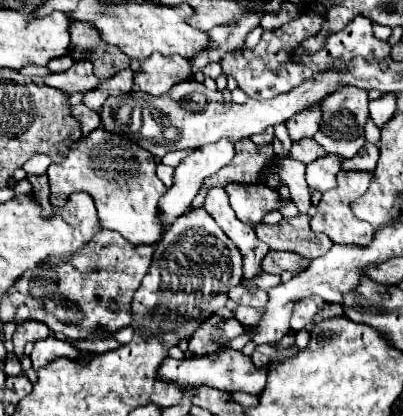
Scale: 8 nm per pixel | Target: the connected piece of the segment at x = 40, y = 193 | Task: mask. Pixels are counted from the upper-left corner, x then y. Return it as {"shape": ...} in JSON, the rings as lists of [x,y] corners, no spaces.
{"shape":[[[42,174],[42,176],[32,176],[28,178],[30,184],[32,184],[32,192],[36,196],[36,200],[40,202],[42,206],[42,216],[44,218],[50,218],[52,216],[52,204],[48,200],[48,176]]]}

